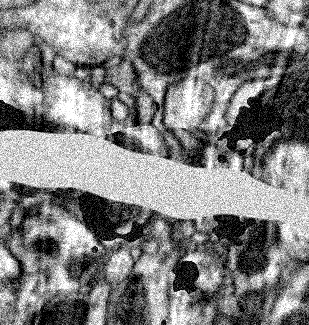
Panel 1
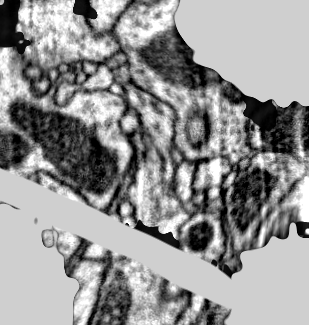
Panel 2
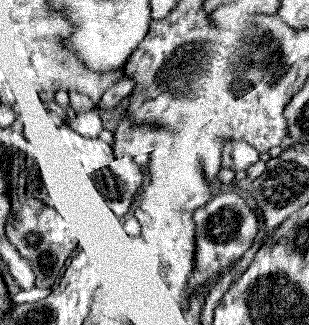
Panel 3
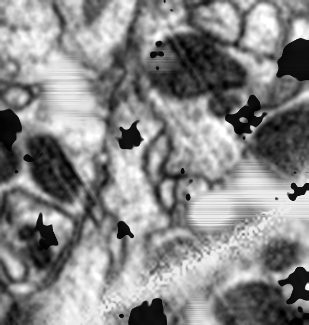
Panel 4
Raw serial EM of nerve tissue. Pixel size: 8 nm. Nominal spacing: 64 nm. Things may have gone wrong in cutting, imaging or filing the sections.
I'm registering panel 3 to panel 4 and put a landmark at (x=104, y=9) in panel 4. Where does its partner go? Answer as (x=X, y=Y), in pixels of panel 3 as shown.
(x=119, y=14)

